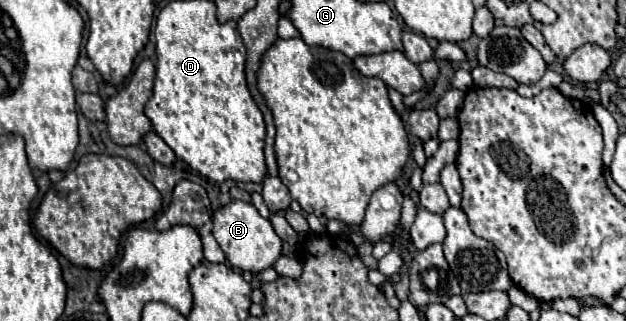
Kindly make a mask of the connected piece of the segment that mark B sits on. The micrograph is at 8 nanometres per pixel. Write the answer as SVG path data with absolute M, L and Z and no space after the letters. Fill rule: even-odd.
M231 201L229 205L223 205L221 209L215 211L213 237L223 249L227 261L241 271L251 271L251 273L263 271L271 267L281 255L281 239L273 231L273 225L269 223L269 219L263 219L251 203L245 201Z

